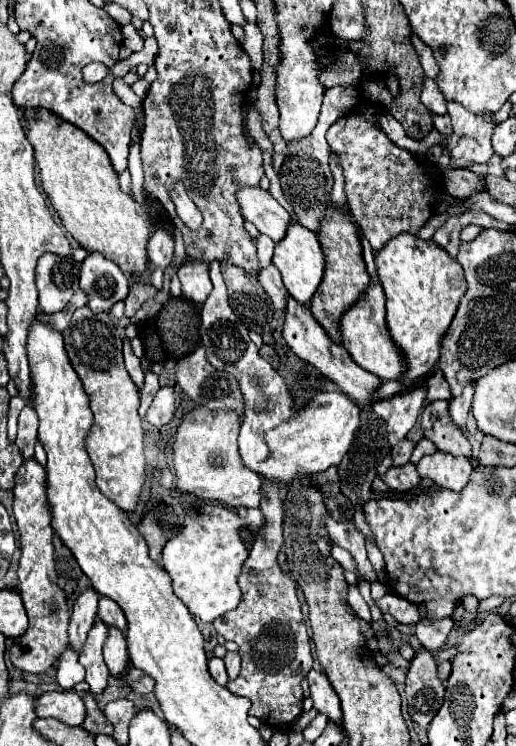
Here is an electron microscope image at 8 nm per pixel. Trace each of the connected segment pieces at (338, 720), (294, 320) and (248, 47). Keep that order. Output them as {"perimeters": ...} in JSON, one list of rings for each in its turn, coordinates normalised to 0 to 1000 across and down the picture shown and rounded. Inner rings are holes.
{"perimeters":[[[[603,898],[595,906],[599,914],[599,933],[607,938],[607,946],[618,957],[630,957],[638,968],[645,968],[657,979],[665,976],[665,962],[661,962],[661,946],[657,946],[657,933],[645,928],[645,920],[638,920],[638,912],[630,909],[626,898]]],[[[556,399],[556,413],[552,413],[552,434],[548,434],[548,453],[556,458],[556,464],[595,488],[610,491],[630,507],[638,507],[641,512],[649,512],[680,536],[711,544],[723,542],[723,528],[734,523],[738,509],[703,496],[700,491],[692,491],[684,485],[684,480],[676,480],[676,472],[665,464],[653,464],[649,458],[638,458],[638,450],[622,442],[622,437],[614,434],[614,429],[607,426],[607,421],[599,421],[595,410],[583,410],[579,405],[572,405],[572,399]]],[[[475,29],[471,40],[475,40],[471,67],[483,72],[490,91],[506,94],[506,88],[510,88],[510,48],[506,48],[502,38],[494,32],[486,32],[486,29]]]]}

